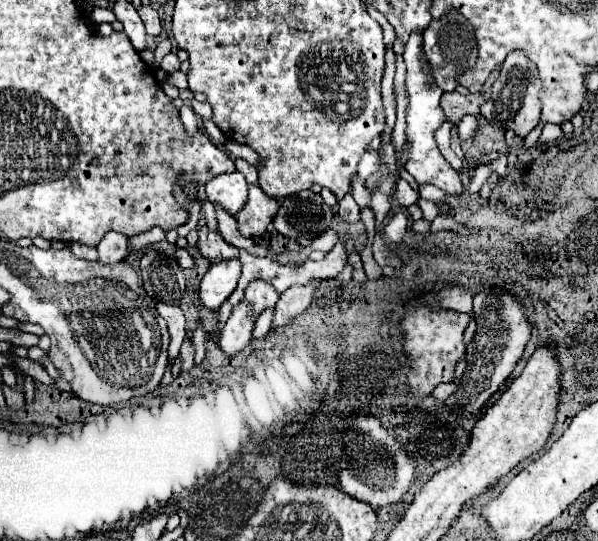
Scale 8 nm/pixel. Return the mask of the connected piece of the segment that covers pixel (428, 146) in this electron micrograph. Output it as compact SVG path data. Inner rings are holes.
M414 31L410 35L410 39L406 43L406 51L404 51L404 63L406 63L406 97L408 97L408 109L406 109L408 161L406 161L406 171L418 183L430 183L434 187L440 187L444 193L458 195L462 191L462 181L460 181L458 173L450 167L450 163L440 155L438 145L434 141L434 131L446 119L444 111L440 109L440 97L442 97L444 91L436 85L436 79L432 75L432 65L426 61L422 45L424 45L422 33Z

